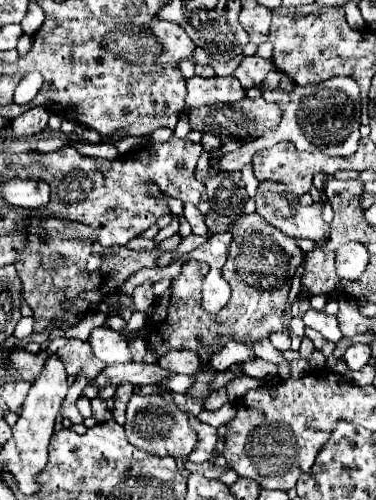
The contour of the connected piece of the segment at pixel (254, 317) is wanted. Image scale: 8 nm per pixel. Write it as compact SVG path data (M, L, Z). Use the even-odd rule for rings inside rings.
M256 213L238 217L238 221L232 227L232 235L234 235L234 239L232 239L232 245L234 245L232 259L228 259L226 267L224 267L224 279L232 287L232 297L230 297L228 305L222 307L216 315L210 315L200 307L202 305L202 301L200 301L200 289L202 287L200 285L202 285L202 279L208 273L208 265L200 263L200 261L186 261L184 267L182 267L180 277L176 277L172 281L172 287L156 301L154 313L146 321L146 323L150 323L150 327L148 327L148 347L158 347L158 355L162 355L162 351L166 351L166 349L194 349L194 351L198 351L200 361L208 371L194 375L196 385L188 393L192 397L200 397L200 399L206 399L210 395L208 393L208 383L216 377L216 371L208 365L210 353L204 349L204 345L214 345L214 337L220 337L222 341L228 341L234 335L238 341L260 341L260 339L268 339L270 331L284 331L286 325L282 323L282 311L284 311L284 305L286 305L286 299L288 299L290 279L292 279L296 267L302 263L302 251L298 249L294 239L284 237L284 233L280 233L278 229L272 229L270 223L260 219L260 215L256 215Z

